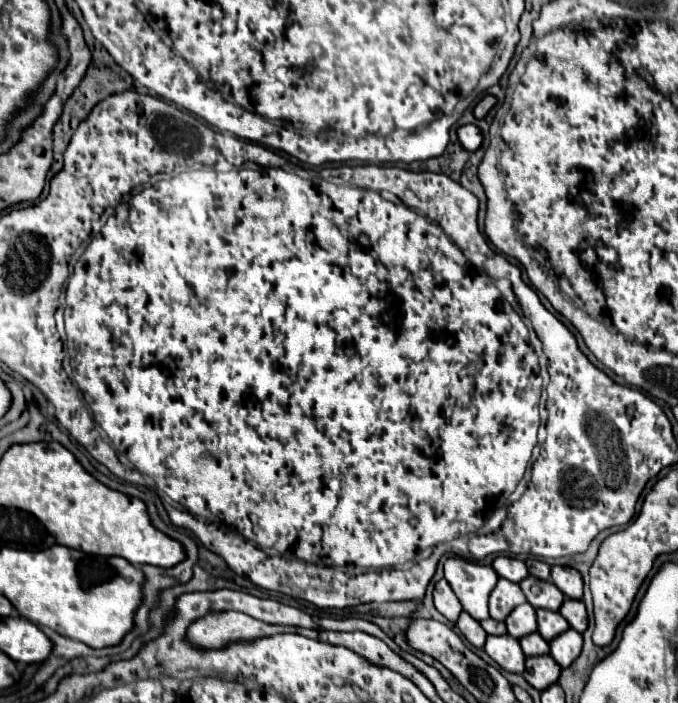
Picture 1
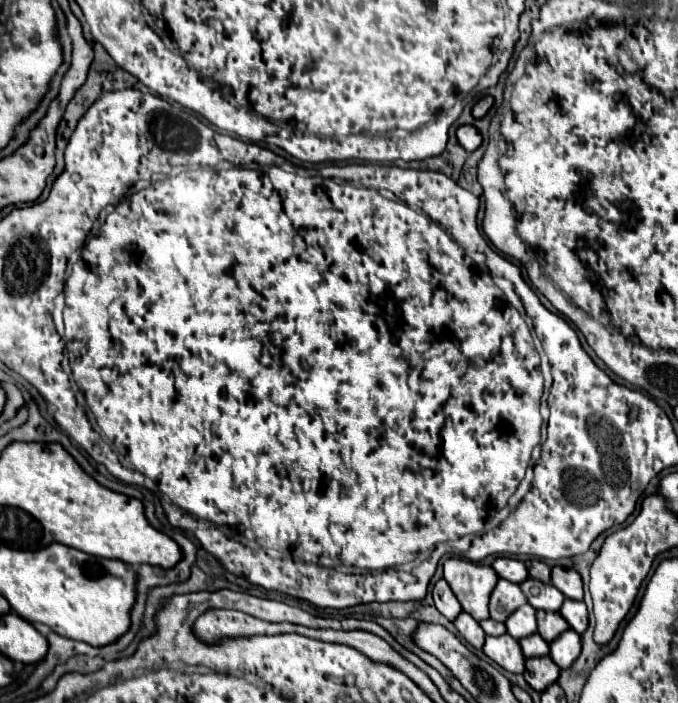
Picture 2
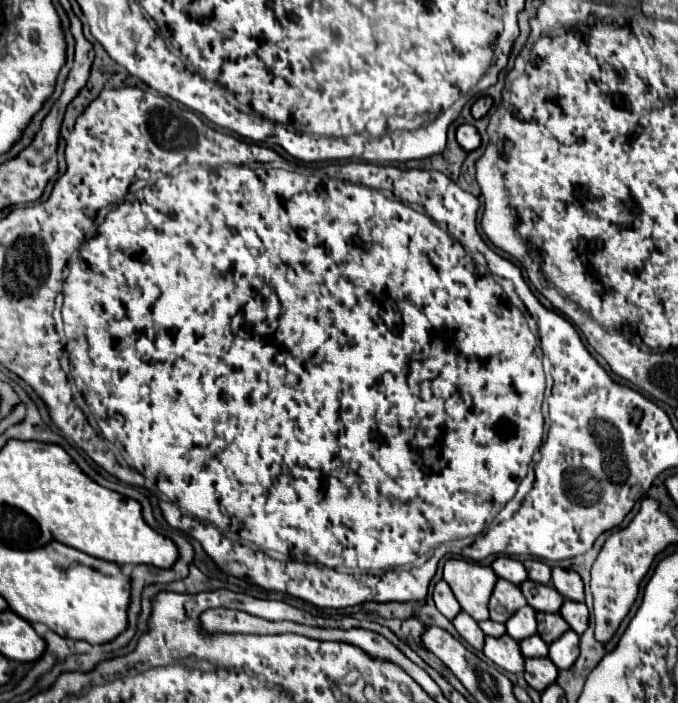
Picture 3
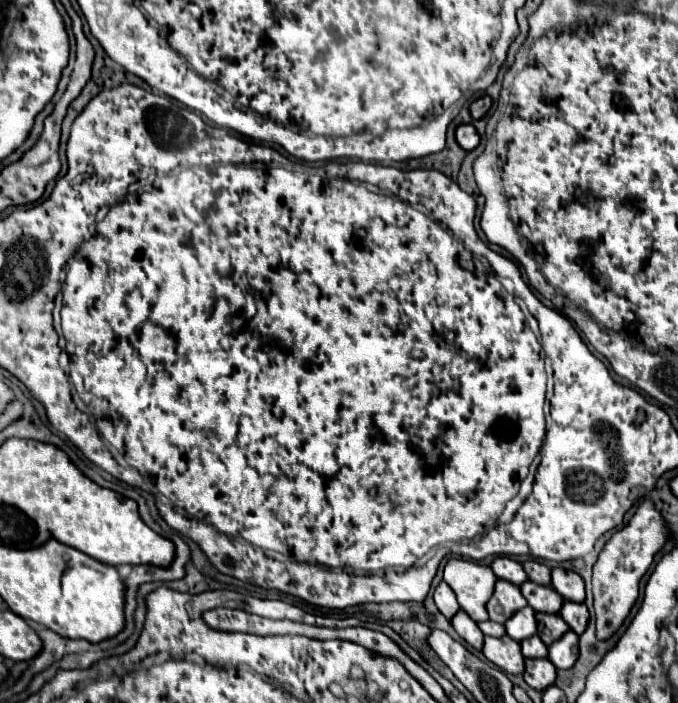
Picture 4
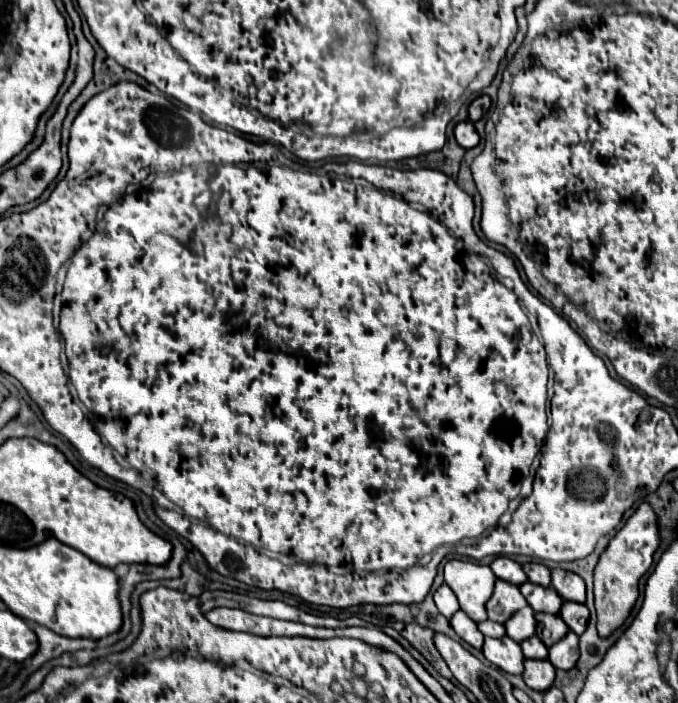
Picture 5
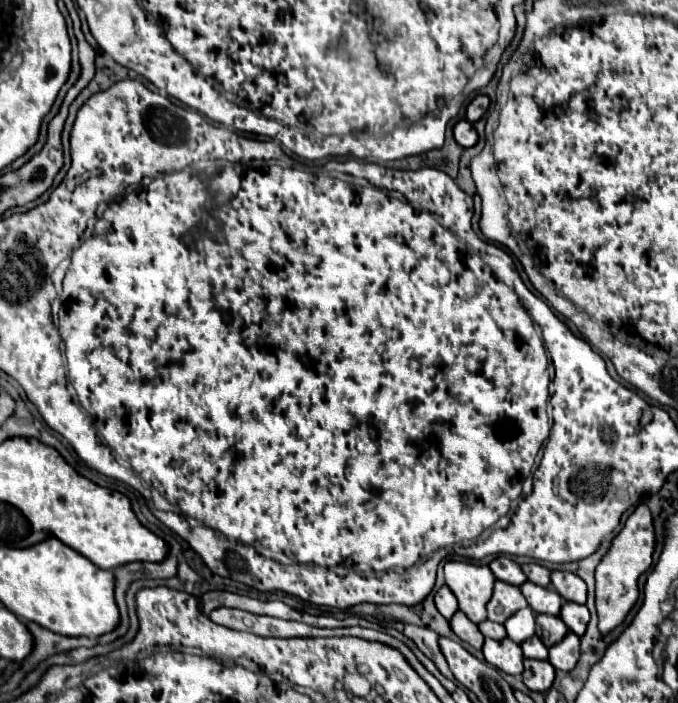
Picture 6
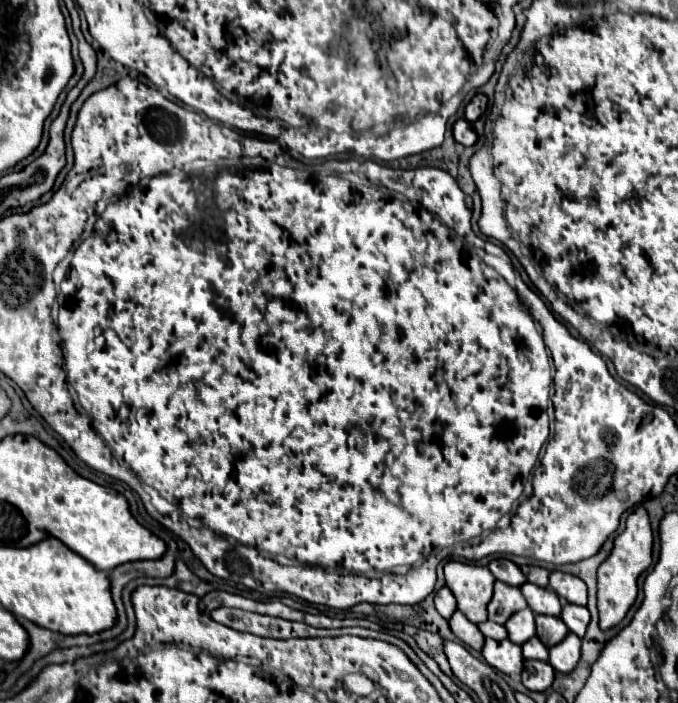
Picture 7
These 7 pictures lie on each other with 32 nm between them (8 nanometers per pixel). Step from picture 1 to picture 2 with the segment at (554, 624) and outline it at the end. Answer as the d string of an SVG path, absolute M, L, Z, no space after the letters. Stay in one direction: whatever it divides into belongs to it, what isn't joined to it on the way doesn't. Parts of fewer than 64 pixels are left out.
M540 610L536 614L536 618L538 618L538 634L546 642L556 640L562 632L568 630L568 622L558 612L544 612L544 610Z

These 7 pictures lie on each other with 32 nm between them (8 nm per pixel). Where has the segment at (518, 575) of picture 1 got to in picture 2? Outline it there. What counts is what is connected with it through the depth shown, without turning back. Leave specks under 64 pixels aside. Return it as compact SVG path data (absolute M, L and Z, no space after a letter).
M498 556L492 564L492 568L496 570L496 574L504 580L510 580L514 584L522 584L528 578L526 566L524 562L516 560L516 558L506 558L506 556Z

